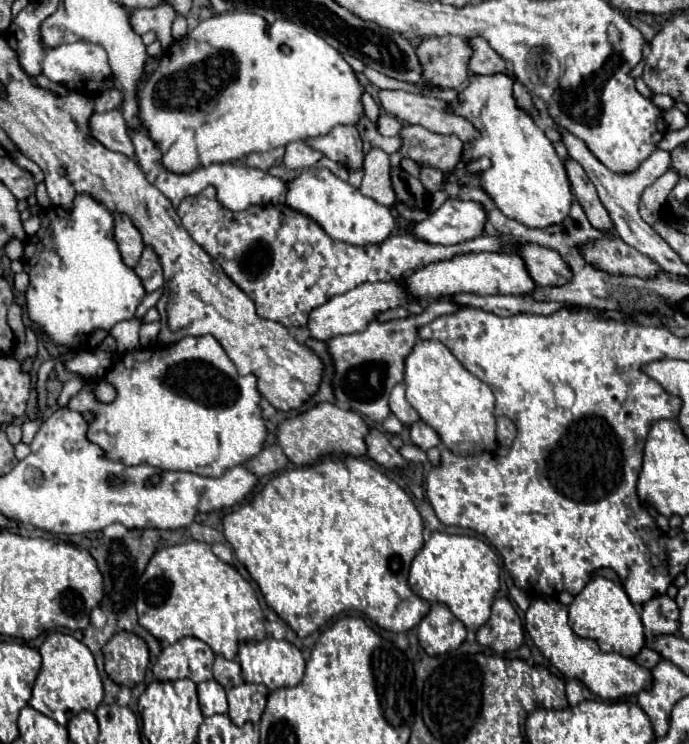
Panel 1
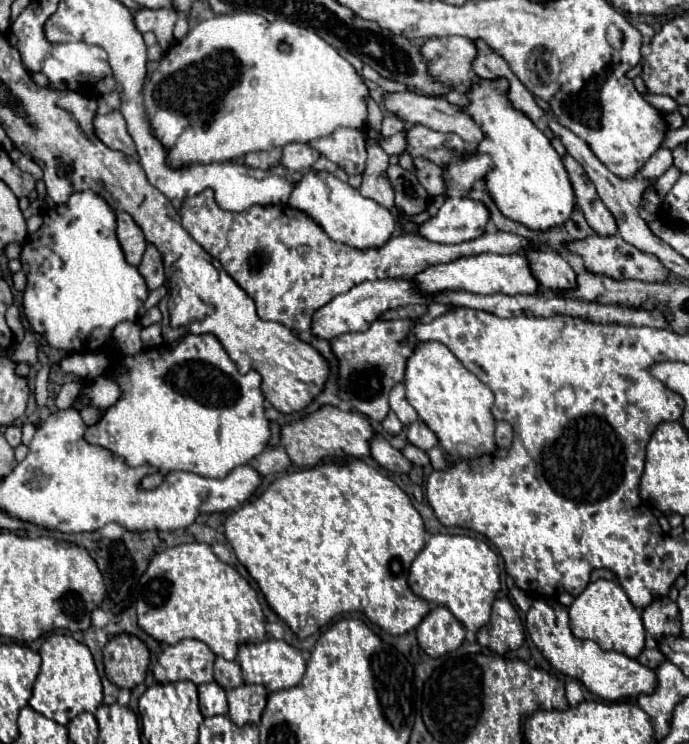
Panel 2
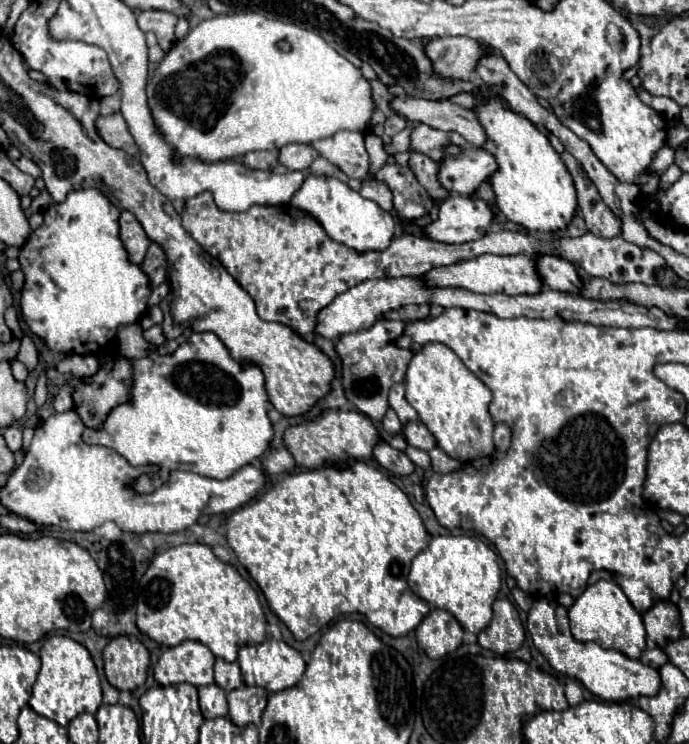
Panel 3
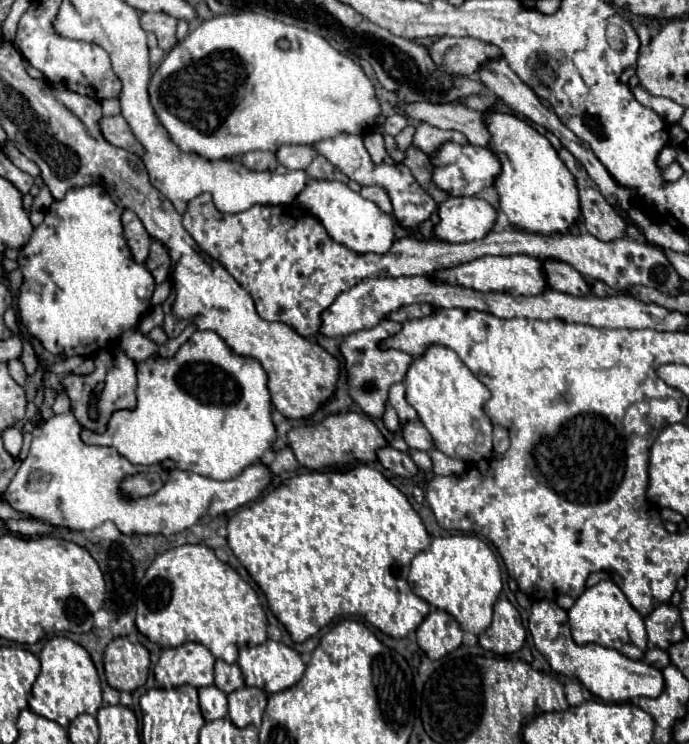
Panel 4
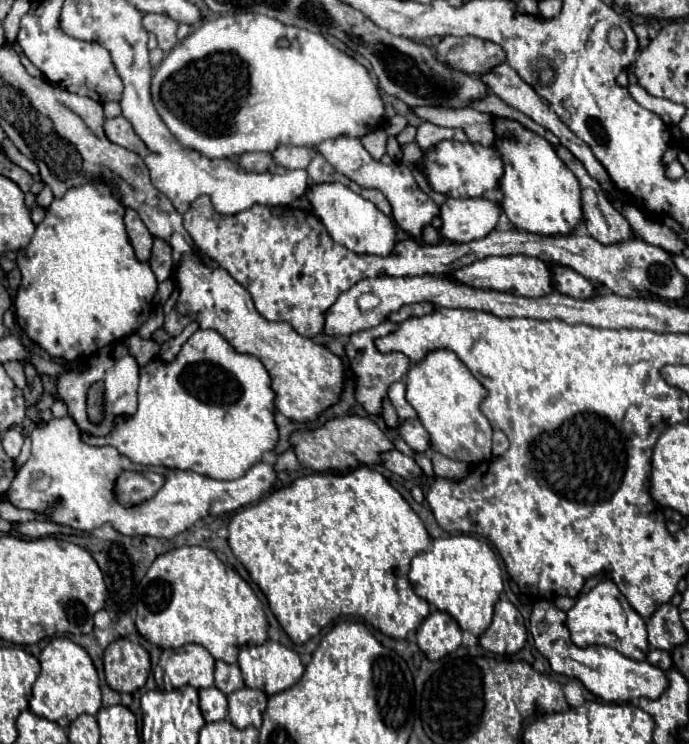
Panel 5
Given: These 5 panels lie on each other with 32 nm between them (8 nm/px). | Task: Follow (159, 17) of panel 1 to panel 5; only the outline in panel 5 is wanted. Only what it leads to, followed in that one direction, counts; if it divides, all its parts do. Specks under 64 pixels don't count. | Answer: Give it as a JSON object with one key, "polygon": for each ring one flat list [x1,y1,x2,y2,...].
{"polygon":[[144,14,142,18,142,26,148,30,148,32,154,32,156,38,158,38,158,46,168,52,172,50,176,44,178,44,178,38,176,38,176,28,178,28,178,22,166,14]]}

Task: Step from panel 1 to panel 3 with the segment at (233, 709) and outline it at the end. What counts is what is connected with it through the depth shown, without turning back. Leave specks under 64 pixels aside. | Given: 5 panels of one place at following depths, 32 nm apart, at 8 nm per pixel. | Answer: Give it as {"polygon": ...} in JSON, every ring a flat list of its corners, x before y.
{"polygon":[[240,686,232,692,228,692,228,718,234,724,254,724,260,726,260,716,266,708,268,692,260,686]]}

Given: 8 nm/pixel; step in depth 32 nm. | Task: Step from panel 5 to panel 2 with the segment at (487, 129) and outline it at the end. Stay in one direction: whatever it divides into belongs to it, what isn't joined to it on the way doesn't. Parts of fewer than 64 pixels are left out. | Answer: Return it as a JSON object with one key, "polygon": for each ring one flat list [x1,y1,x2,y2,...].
{"polygon":[[388,92,388,94,384,94,384,106,388,112,396,114,400,120,406,120,408,124,422,124,430,130,444,132,444,134,454,132,464,142,470,142,470,144,478,144,482,140,482,132,480,132,480,128,476,128,472,118,464,116,464,112,460,112,458,106,450,104,444,98,428,98,428,96,420,96,414,92,392,92,392,94]]}

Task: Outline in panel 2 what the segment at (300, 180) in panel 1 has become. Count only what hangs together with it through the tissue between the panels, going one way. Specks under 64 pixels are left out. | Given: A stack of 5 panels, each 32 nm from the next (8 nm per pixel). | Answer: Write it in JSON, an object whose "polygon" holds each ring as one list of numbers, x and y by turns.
{"polygon":[[308,170,306,174,302,174,302,178,292,188,288,204,316,220,332,240,348,244,352,248,382,246,392,236,396,226,388,208,376,204,370,198,364,198,348,182,342,182,328,172]]}

